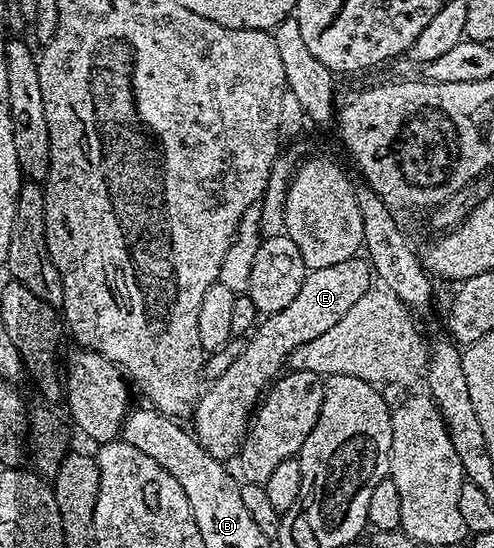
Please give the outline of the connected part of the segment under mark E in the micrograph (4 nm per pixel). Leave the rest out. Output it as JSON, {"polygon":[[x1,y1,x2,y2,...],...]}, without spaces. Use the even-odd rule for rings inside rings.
{"polygon":[[364,258,338,262,338,266,311,269,302,282,298,296,282,311,265,315,247,337,242,354,234,358,230,370,226,370,226,374,211,381,201,391,196,407,190,413,190,428,196,441,214,458,231,461,231,456,233,459,239,453,240,441,244,439,250,417,266,387,281,373,292,351,310,342,310,338,318,338,318,334,326,334,326,330,331,330,373,284,372,265]]}

